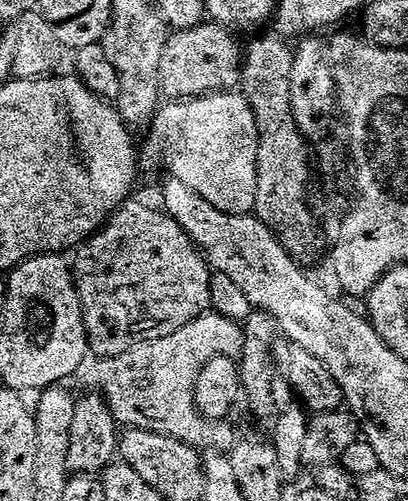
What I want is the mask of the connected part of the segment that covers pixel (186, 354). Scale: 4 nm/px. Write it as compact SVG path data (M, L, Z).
M209 311L167 337L138 342L126 353L99 360L94 373L101 387L99 388L101 396L108 403L112 416L121 428L170 436L201 453L229 454L238 445L240 437L229 424L229 420L210 420L198 413L195 403L195 387L200 373L210 361L218 357L239 358L244 344L244 329L237 320L226 318L217 311Z

